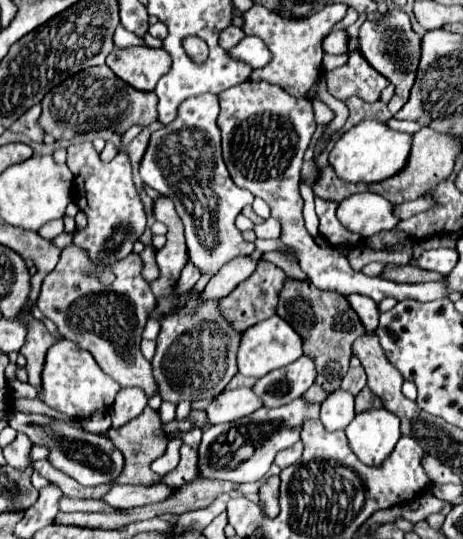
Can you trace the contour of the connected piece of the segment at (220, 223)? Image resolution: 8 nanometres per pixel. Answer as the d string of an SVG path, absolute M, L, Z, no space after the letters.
M203 94L185 100L179 106L179 116L175 122L169 126L163 126L151 136L149 148L141 160L141 178L147 186L155 188L157 192L163 192L167 198L173 200L175 210L185 224L185 240L187 240L187 250L189 250L189 260L191 264L203 274L215 276L217 270L227 264L229 260L237 256L251 254L255 250L253 242L247 242L243 234L235 226L237 214L247 206L253 204L253 196L249 190L237 188L235 182L231 180L223 156L221 156L221 132L217 128L217 116L219 116L219 98L215 94Z

